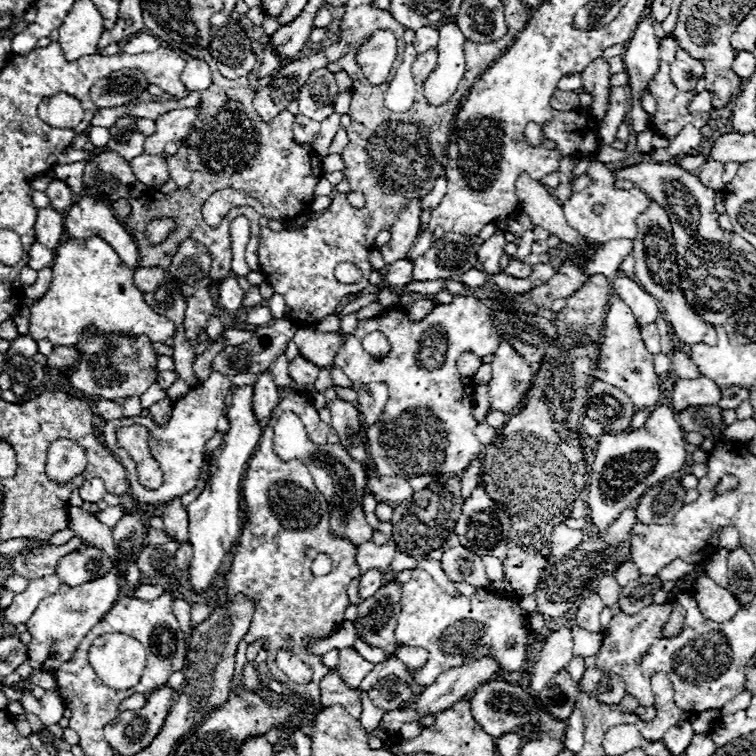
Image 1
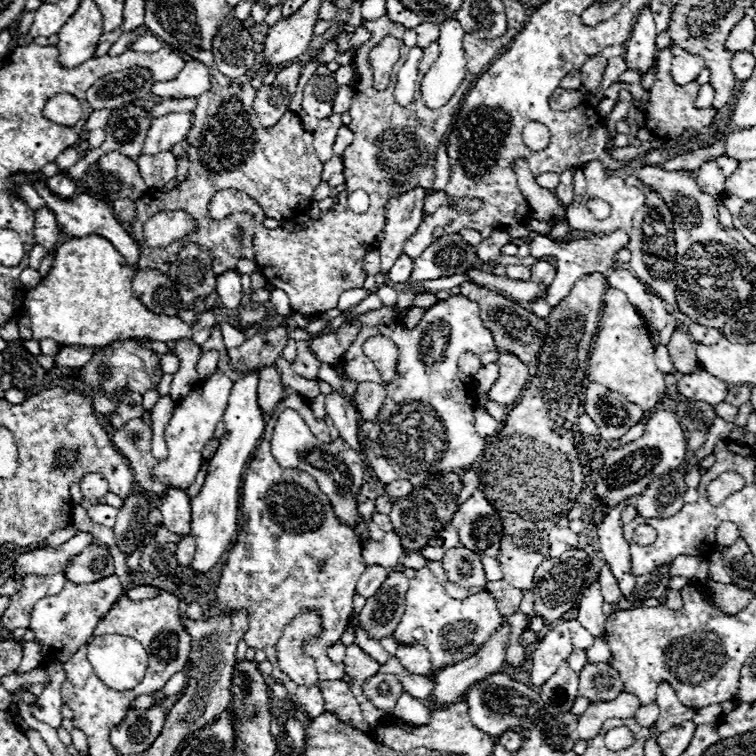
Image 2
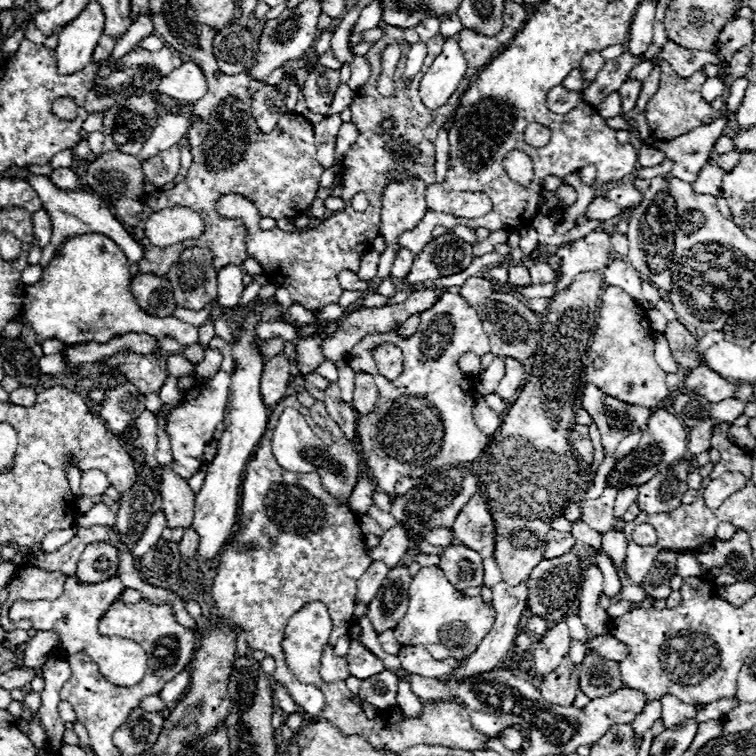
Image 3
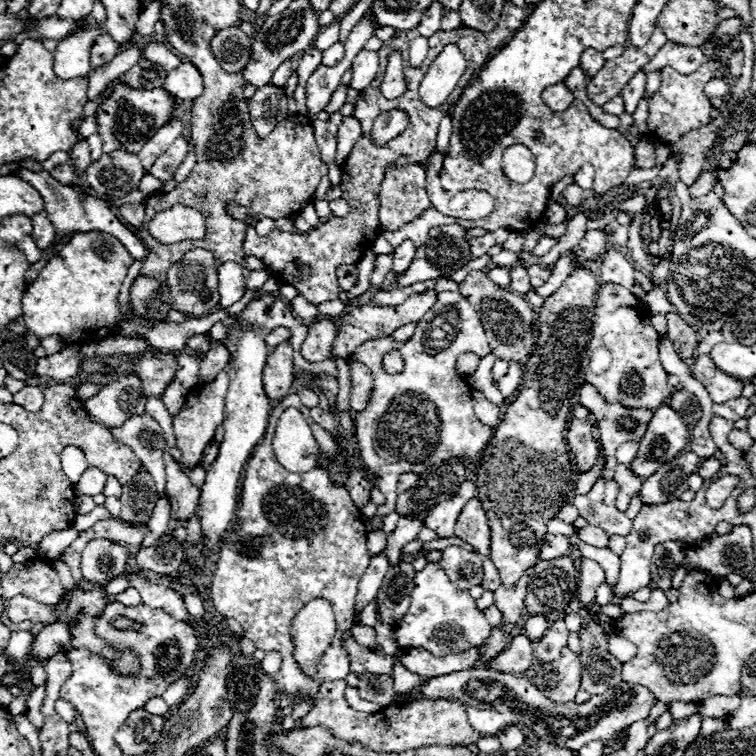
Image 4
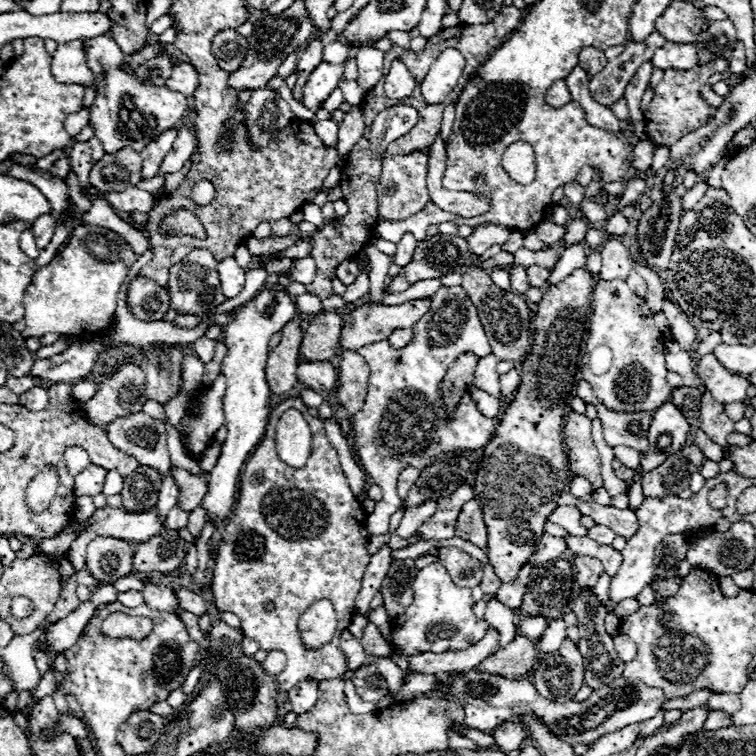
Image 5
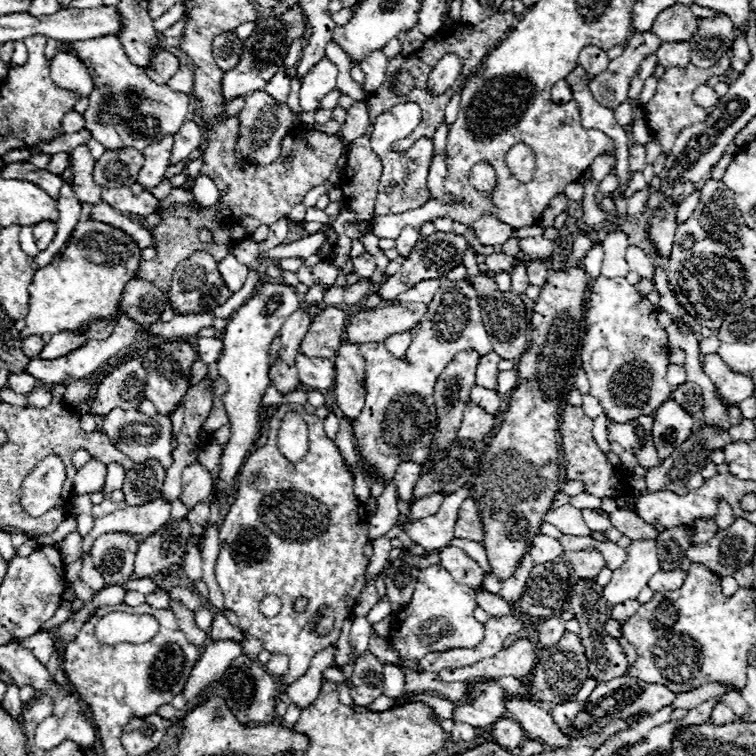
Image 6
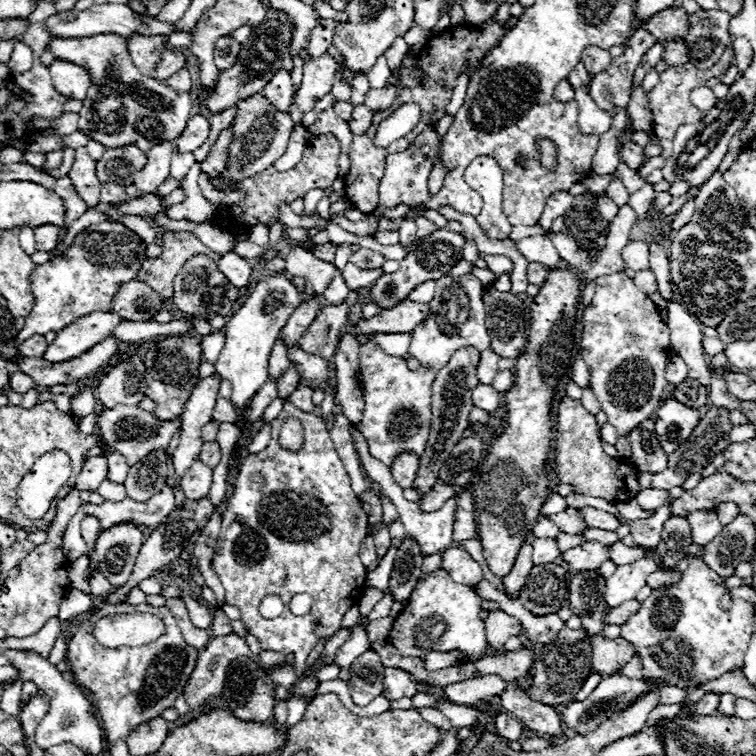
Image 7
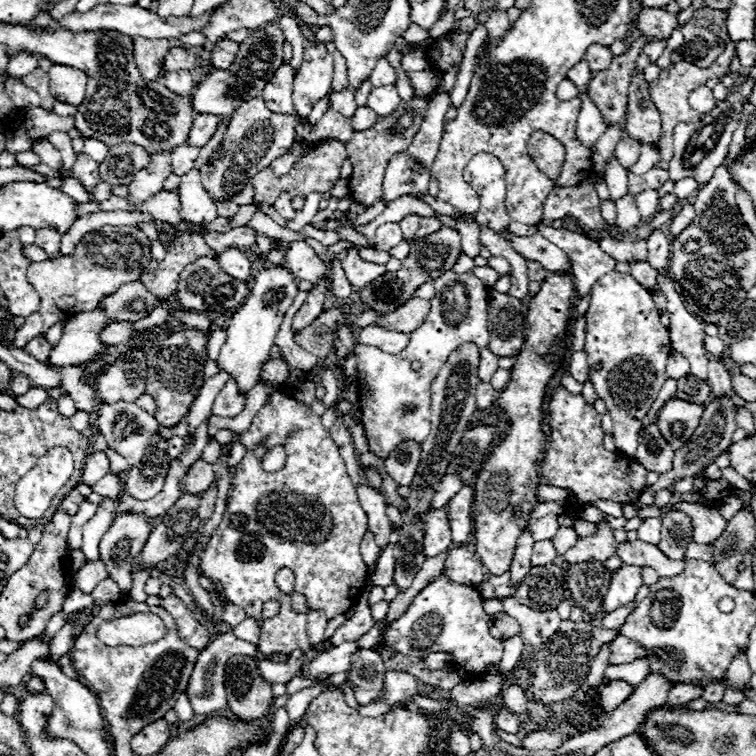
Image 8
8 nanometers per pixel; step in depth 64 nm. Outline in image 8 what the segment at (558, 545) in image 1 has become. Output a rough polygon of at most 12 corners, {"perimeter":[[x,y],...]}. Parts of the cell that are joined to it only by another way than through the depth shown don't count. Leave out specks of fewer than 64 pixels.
{"perimeter":[[552,540],[534,544],[532,566],[552,564],[556,548]]}

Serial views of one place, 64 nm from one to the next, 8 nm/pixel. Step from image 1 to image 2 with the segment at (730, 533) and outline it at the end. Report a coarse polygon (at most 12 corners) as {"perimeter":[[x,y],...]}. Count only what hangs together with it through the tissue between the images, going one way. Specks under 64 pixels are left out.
{"perimeter":[[732,522],[716,532],[716,544],[728,548],[740,536]]}

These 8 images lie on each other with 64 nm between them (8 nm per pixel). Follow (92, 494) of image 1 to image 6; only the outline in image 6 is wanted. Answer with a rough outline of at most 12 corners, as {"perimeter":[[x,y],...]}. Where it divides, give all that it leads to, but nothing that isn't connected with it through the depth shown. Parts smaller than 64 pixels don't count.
{"perimeter":[[94,458],[74,476],[74,494],[104,488],[106,464]]}

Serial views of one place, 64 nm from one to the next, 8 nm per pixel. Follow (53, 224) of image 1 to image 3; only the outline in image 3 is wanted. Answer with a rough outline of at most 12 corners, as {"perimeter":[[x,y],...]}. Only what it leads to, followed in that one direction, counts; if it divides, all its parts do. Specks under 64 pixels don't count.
{"perimeter":[[46,210],[32,216],[34,244],[44,248],[52,238],[52,220]]}

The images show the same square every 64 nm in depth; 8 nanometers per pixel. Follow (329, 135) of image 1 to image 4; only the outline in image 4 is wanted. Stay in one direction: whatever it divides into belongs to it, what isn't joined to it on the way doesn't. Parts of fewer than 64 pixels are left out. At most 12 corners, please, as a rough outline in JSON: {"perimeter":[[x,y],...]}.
{"perimeter":[[340,112],[314,122],[316,144],[328,164],[332,186],[340,182],[336,164],[336,132]]}

